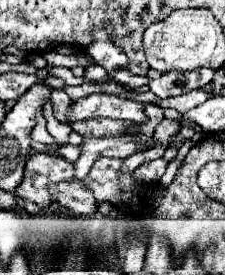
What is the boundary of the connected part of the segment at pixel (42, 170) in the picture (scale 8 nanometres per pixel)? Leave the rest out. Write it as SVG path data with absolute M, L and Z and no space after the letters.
M34 153L26 163L26 175L22 187L18 187L16 195L36 203L40 209L46 209L52 201L48 187L60 181L74 181L74 165L60 155L50 153Z

